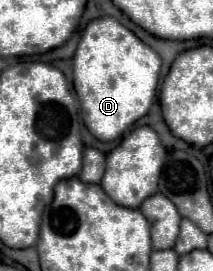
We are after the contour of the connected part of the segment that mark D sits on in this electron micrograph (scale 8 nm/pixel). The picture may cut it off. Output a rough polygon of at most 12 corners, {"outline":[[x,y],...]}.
{"outline":[[114,17],[88,23],[72,61],[96,139],[150,111],[162,59]]}

